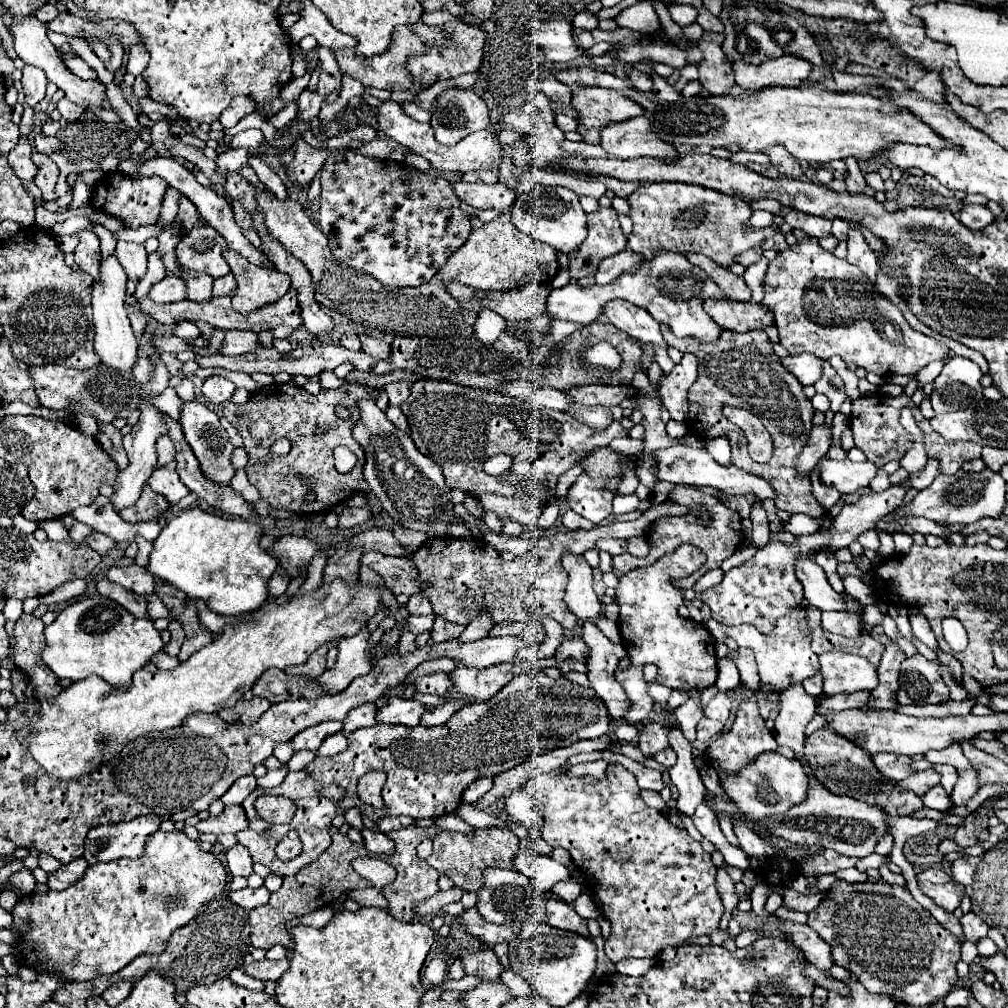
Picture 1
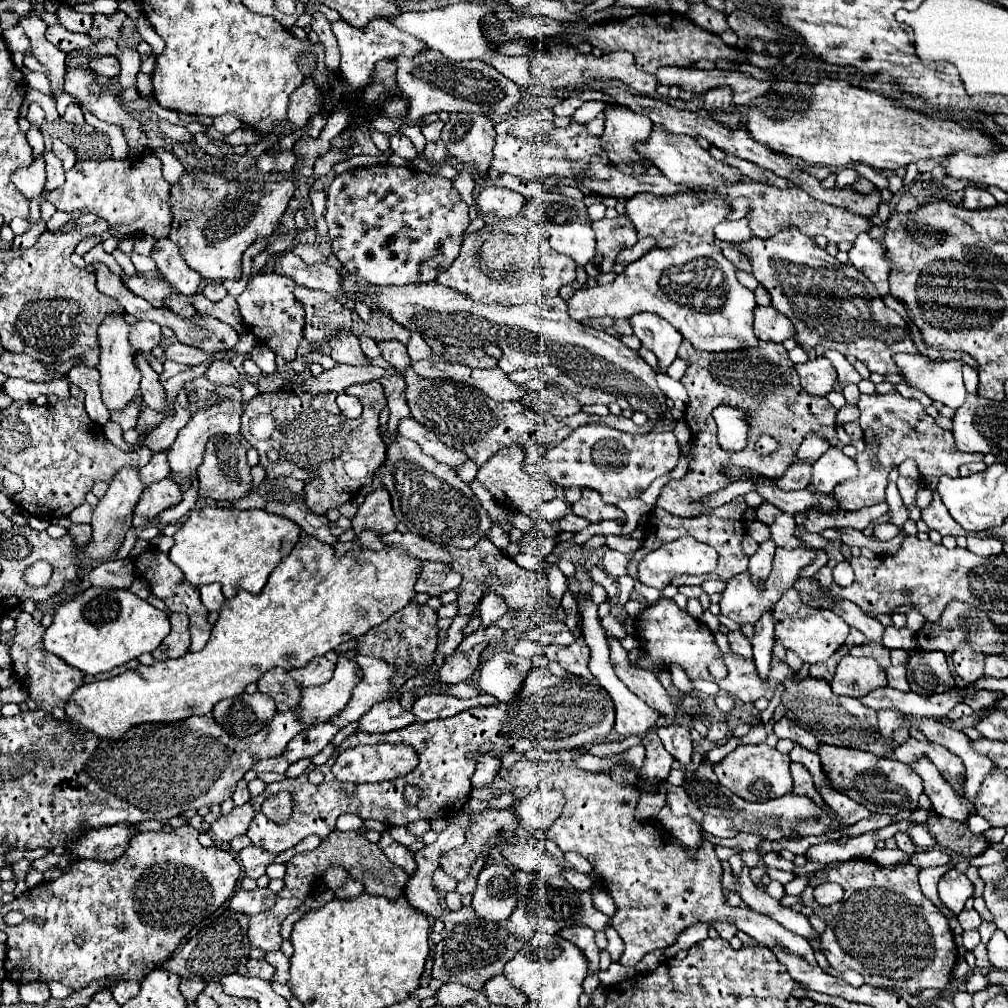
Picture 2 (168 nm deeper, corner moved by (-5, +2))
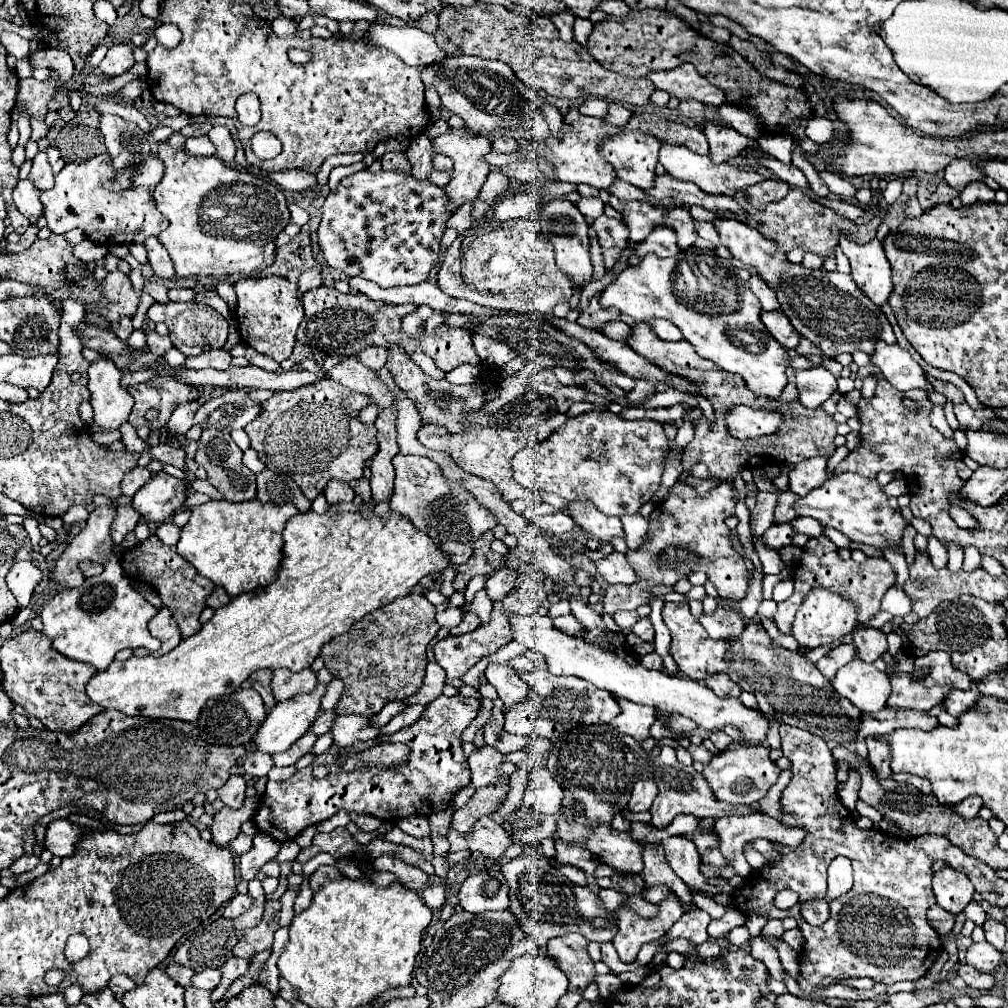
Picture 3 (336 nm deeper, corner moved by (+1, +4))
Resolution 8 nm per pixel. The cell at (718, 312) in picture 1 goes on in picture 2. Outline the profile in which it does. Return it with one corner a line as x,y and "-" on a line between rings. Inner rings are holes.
756,307
754,313
754,333
762,341
784,343
786,339
794,339
794,329
788,317
784,317
774,307

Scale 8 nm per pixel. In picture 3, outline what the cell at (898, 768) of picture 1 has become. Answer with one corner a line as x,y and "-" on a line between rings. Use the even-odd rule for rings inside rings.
966,797
962,803
950,805
950,807
956,815
962,815
962,819
974,819
974,817
978,817
978,811
982,807
982,799
980,797

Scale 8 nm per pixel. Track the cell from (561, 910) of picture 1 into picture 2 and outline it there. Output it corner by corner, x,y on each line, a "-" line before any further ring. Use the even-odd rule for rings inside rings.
570,927
570,929
562,929
560,931
560,937
566,939
566,941
572,941
586,957
588,961
588,975
596,973
598,971
598,947
594,943
594,933
592,929
588,927

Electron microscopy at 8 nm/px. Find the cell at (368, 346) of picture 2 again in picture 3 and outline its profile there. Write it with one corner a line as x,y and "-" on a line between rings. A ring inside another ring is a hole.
366,347
366,349
362,349
362,351
358,353
358,359
360,359
366,367
378,371
378,369
386,363
386,349
384,349
384,347

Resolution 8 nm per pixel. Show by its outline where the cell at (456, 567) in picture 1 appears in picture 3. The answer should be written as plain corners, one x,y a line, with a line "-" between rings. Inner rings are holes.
486,531
478,541
472,543
472,549
474,553
470,555
470,559
460,565
456,569
456,579
454,579
454,585
456,585
456,591
464,591
468,581
474,577
474,575
486,575
486,573
492,573
494,569
502,567
504,565
504,557
494,553
490,549
490,543
494,541
494,535
492,531

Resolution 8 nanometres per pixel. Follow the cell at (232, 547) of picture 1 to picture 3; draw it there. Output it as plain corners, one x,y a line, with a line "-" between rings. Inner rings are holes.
222,499
194,505
190,511
192,517
182,527
176,551
188,559
200,575
208,577
214,585
224,587
230,597
274,583
282,559
284,525
298,513
292,503
274,505
256,499
232,503

